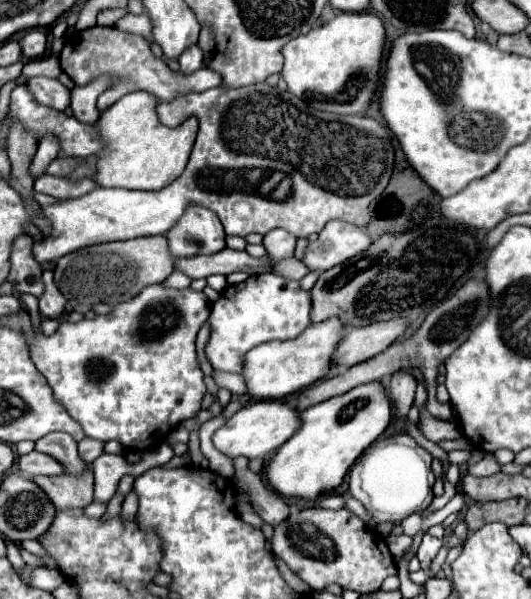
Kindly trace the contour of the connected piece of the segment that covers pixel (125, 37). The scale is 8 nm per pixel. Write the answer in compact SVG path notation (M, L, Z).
M100 25L78 31L74 35L74 39L66 41L66 45L60 53L60 65L62 65L62 71L78 85L86 85L104 73L120 77L120 83L116 83L114 87L110 87L106 93L100 95L100 101L98 101L100 111L108 109L120 97L134 93L134 91L146 91L146 93L154 95L158 99L158 103L162 103L162 101L172 101L174 97L186 95L190 91L206 91L206 89L218 87L222 81L222 77L218 73L214 73L206 67L202 67L200 71L196 71L188 77L174 73L172 69L168 69L168 65L162 59L158 59L150 51L150 43L144 37L128 33L128 31L120 31L116 27L100 27Z

